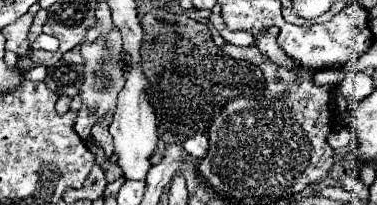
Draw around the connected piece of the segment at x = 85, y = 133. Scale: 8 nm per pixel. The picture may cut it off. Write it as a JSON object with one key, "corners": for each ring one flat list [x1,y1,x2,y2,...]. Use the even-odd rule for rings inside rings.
{"corners":[[117,26,109,34,103,34,95,42,83,42,81,46,81,56,83,56,83,86,79,90,79,96,83,100,81,110,77,112,77,122,75,122,75,132,85,140,89,138,89,130,93,128,99,118,103,118,109,112,115,112,117,108,117,94,125,86,125,66,131,64,131,58,123,54,123,44,121,44,121,32]]}

